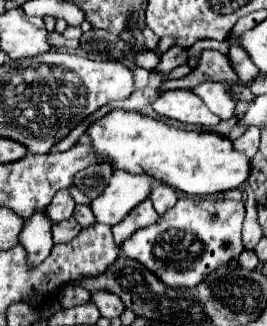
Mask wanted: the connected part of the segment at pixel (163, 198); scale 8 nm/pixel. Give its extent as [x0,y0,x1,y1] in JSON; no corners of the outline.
[150,184,178,214]

